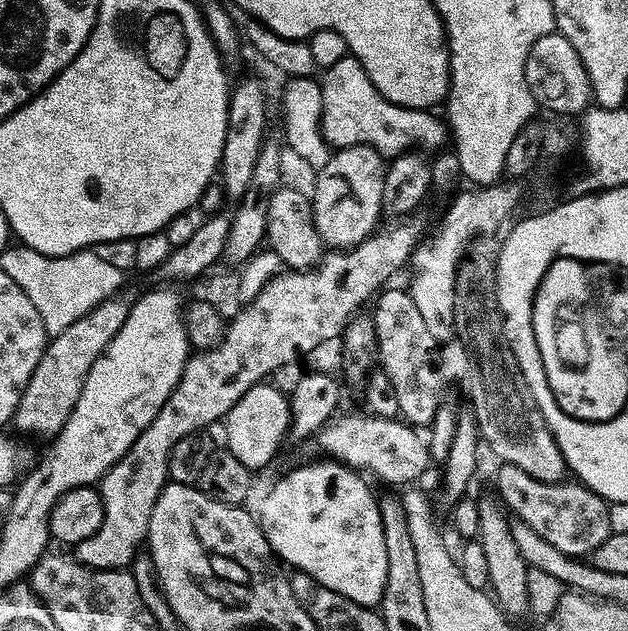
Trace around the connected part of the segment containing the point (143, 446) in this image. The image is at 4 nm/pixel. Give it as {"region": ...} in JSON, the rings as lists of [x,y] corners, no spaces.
{"region":[[[407,215],[393,223],[395,225],[383,224],[354,248],[327,252],[324,260],[315,268],[278,273],[264,286],[260,295],[256,295],[256,299],[245,302],[242,310],[234,318],[229,318],[225,333],[217,345],[195,352],[187,359],[180,383],[176,383],[172,395],[166,400],[164,407],[160,407],[156,419],[152,419],[152,423],[148,423],[148,427],[140,431],[136,443],[132,443],[126,454],[102,476],[100,492],[103,519],[98,533],[77,545],[76,560],[80,564],[90,569],[125,570],[139,552],[138,544],[146,541],[152,507],[156,507],[156,499],[168,483],[166,464],[174,444],[182,437],[205,430],[205,425],[210,425],[213,421],[221,422],[226,412],[238,402],[240,395],[244,395],[244,391],[269,378],[280,367],[295,364],[301,353],[310,353],[313,349],[320,348],[325,341],[337,342],[345,331],[346,324],[357,314],[354,312],[366,300],[370,301],[397,269],[407,268],[415,249],[423,240],[422,221],[418,215]]]}

